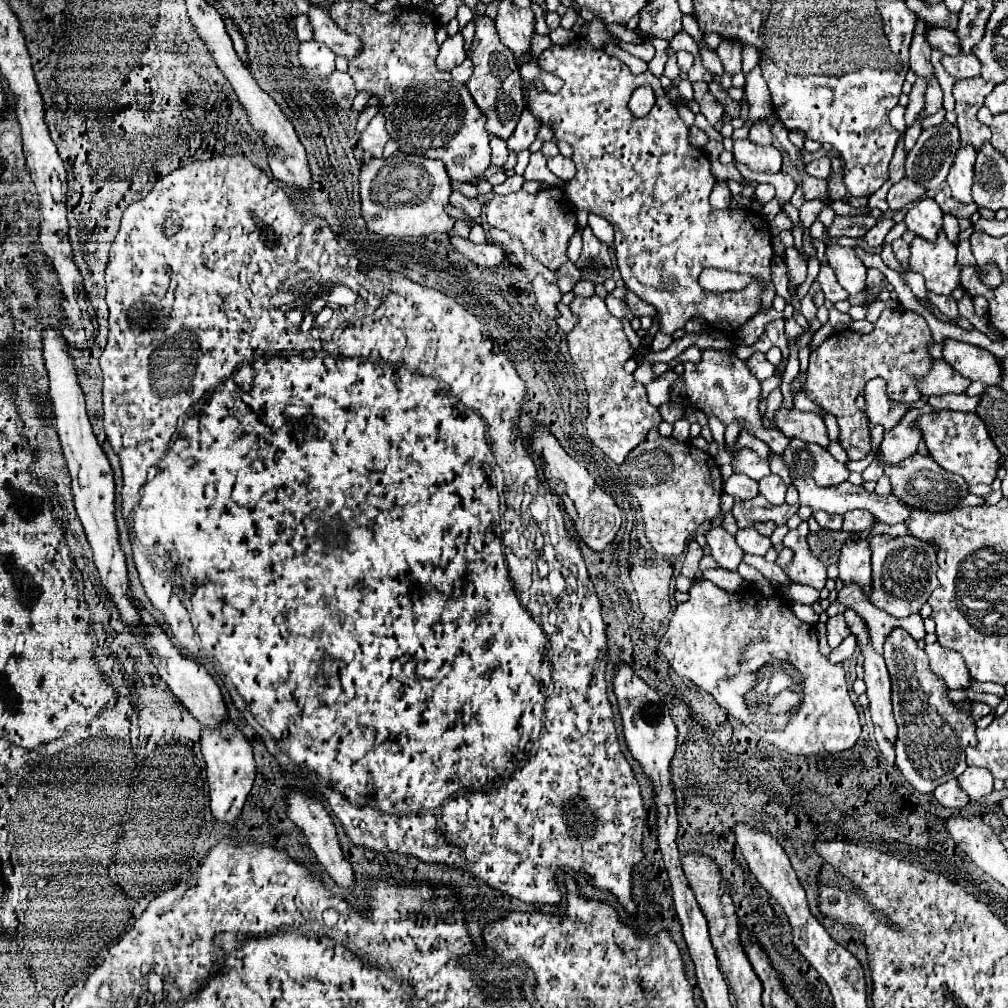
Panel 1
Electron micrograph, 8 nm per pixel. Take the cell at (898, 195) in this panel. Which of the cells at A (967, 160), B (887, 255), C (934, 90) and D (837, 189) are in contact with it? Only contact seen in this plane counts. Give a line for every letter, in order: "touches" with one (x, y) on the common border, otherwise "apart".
A: apart
B: apart
C: apart
D: apart

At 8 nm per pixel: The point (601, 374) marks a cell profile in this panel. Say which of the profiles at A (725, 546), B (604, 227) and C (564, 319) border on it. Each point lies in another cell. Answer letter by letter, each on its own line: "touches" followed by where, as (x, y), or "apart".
A: apart
B: apart
C: touches (575, 319)

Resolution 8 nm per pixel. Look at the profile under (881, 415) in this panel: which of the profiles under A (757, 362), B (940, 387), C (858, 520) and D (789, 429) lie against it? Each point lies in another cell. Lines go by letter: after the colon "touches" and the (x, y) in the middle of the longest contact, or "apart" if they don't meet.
A: apart
B: apart
C: apart
D: apart

